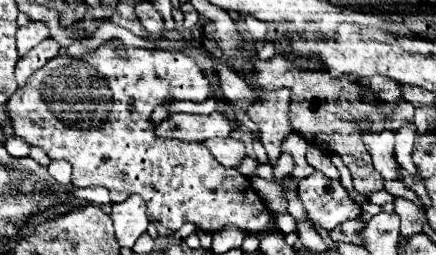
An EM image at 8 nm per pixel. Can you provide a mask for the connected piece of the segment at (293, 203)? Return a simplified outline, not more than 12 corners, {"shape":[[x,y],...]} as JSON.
{"shape":[[293,184],[285,188],[287,212],[296,220],[308,220]]}

